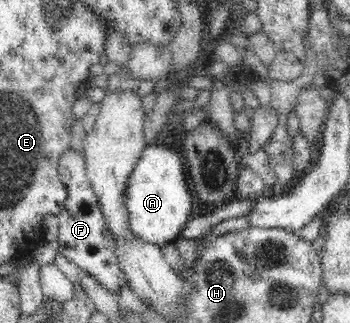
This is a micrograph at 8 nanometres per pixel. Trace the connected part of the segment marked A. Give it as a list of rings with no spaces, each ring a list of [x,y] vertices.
[[[147,146],[141,153],[125,190],[124,201],[129,228],[138,235],[138,239],[163,248],[176,241],[186,224],[197,214],[195,198],[188,188],[184,172],[184,161],[174,148],[166,146]]]

